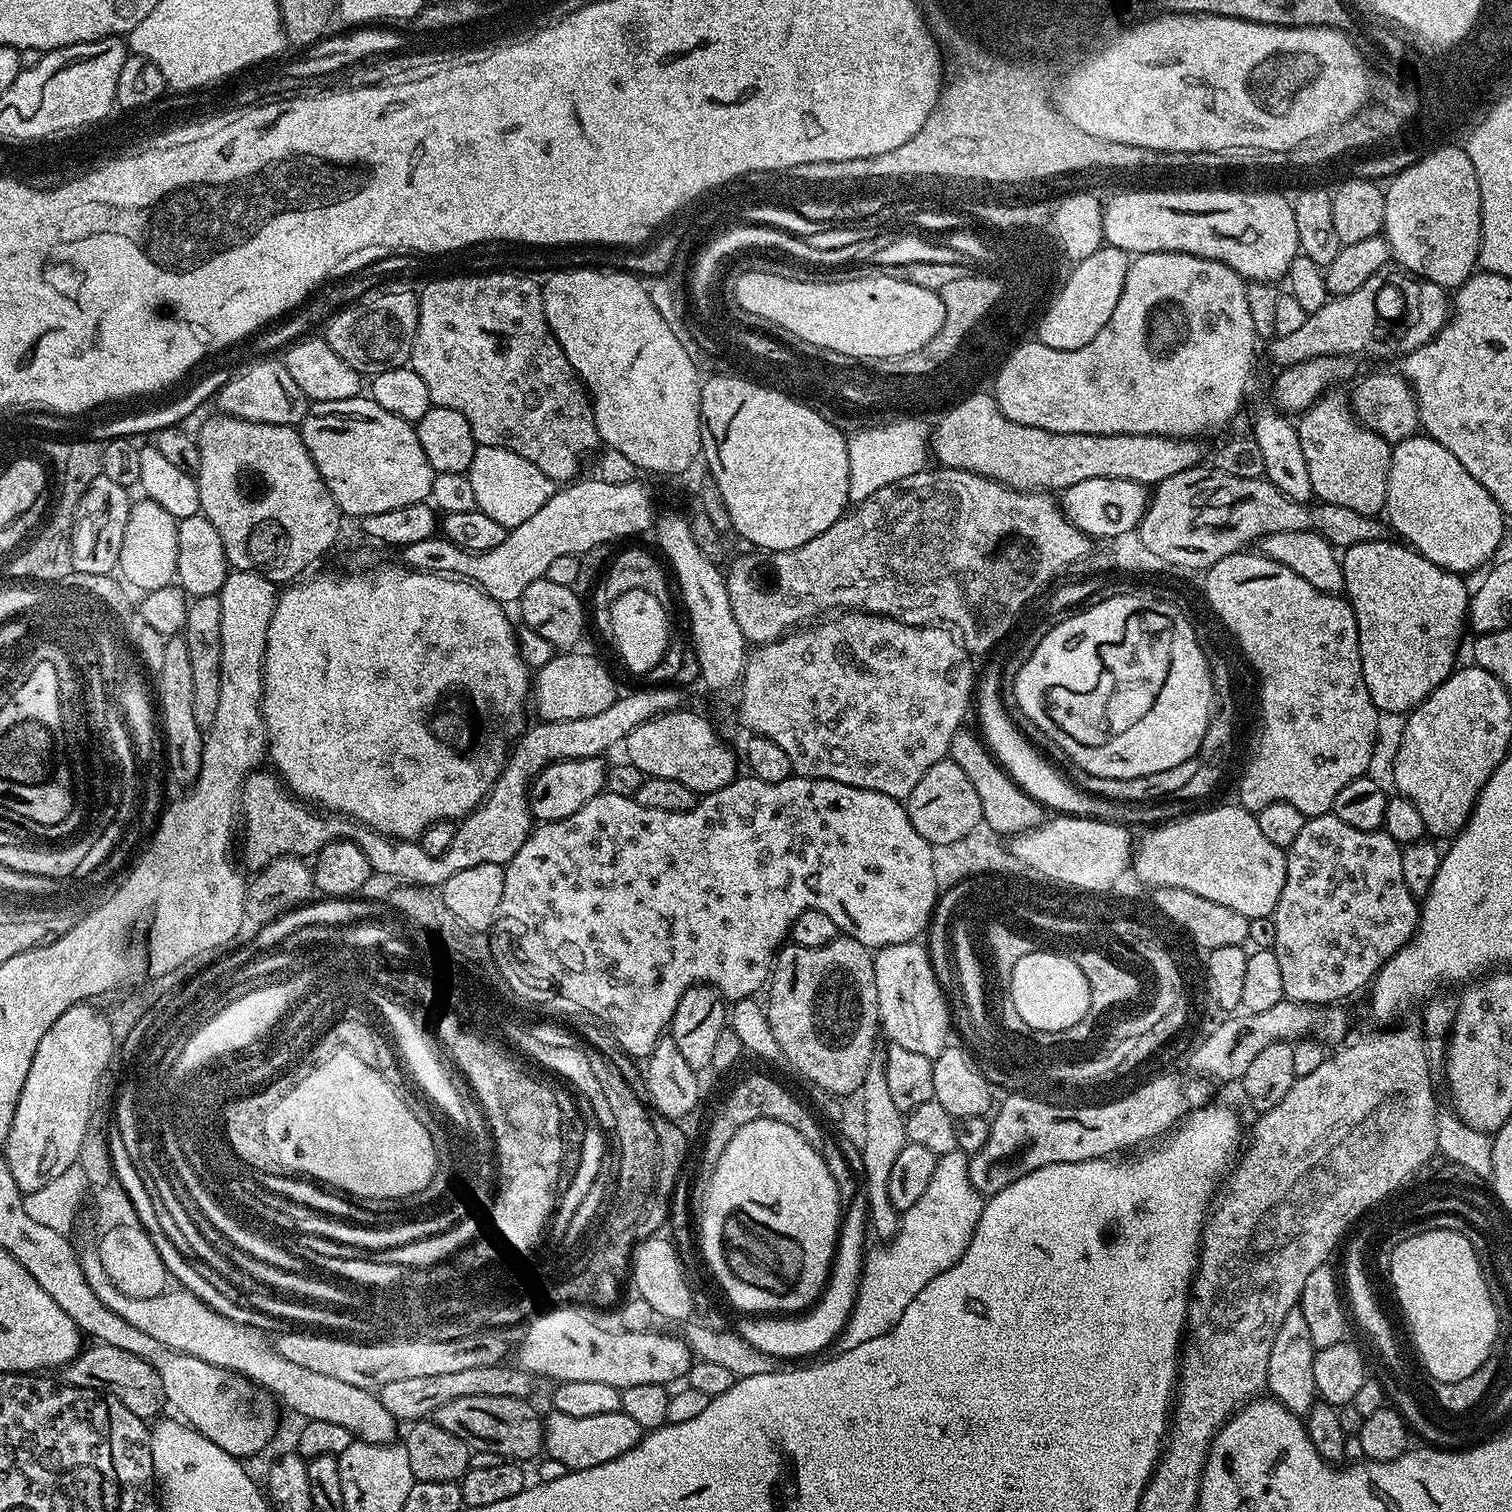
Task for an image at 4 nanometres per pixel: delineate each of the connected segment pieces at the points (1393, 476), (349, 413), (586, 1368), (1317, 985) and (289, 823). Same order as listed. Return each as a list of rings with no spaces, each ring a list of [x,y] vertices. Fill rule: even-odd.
[[[1427,434],[1392,445],[1384,506],[1391,531],[1393,528],[1408,547],[1448,572],[1465,574],[1475,568],[1483,569],[1504,540],[1506,517],[1498,502],[1446,446],[1434,442]]]
[[[367,395],[342,398],[338,402],[313,403],[298,425],[298,431],[306,450],[310,450],[310,458],[314,458],[314,466],[318,466],[318,474],[322,474],[334,502],[345,517],[363,518],[382,514],[385,510],[398,510],[398,506],[423,504],[432,495],[434,473],[430,462],[426,462],[415,427],[409,421],[390,414],[390,410],[382,410],[382,406]]]
[[[556,1306],[552,1309],[553,1312],[544,1312],[537,1320],[535,1318],[527,1321],[526,1327],[528,1329],[524,1332],[524,1337],[520,1340],[520,1345],[516,1348],[515,1363],[523,1368],[525,1372],[532,1373],[537,1378],[549,1376],[552,1382],[559,1382],[565,1380],[566,1382],[606,1382],[606,1386],[614,1386],[615,1388],[629,1388],[630,1386],[650,1386],[651,1384],[663,1384],[665,1386],[671,1385],[671,1380],[683,1381],[688,1374],[688,1366],[690,1363],[690,1349],[683,1339],[674,1336],[663,1336],[657,1330],[649,1330],[647,1332],[625,1332],[623,1330],[615,1330],[611,1332],[608,1328],[599,1328],[592,1320],[587,1320],[582,1313],[576,1308],[562,1308],[563,1306]]]
[[[1331,814],[1326,816],[1314,816],[1305,819],[1302,831],[1298,838],[1286,850],[1284,861],[1286,862],[1286,882],[1282,886],[1282,894],[1276,903],[1276,910],[1271,918],[1274,924],[1274,942],[1272,948],[1278,958],[1278,967],[1282,973],[1282,990],[1284,999],[1292,1000],[1295,1004],[1311,1004],[1313,1006],[1332,1006],[1337,1002],[1344,1002],[1347,996],[1360,992],[1369,987],[1380,968],[1387,962],[1398,949],[1404,947],[1411,940],[1418,927],[1418,902],[1412,895],[1412,891],[1406,886],[1406,878],[1402,878],[1402,854],[1401,845],[1397,844],[1390,834],[1383,830],[1367,832],[1366,830],[1354,830],[1354,826],[1346,826],[1342,818]]]
[[[671,687],[640,688],[625,696],[624,693],[617,695],[613,705],[607,707],[602,714],[588,718],[574,718],[572,721],[541,719],[533,728],[532,725],[525,727],[511,745],[504,768],[494,786],[482,803],[456,824],[454,842],[450,842],[441,856],[426,854],[426,850],[422,850],[418,842],[383,836],[370,825],[353,820],[350,816],[313,810],[307,803],[289,795],[285,785],[271,771],[250,772],[238,797],[238,812],[242,820],[244,816],[244,845],[241,848],[239,845],[238,848],[239,855],[240,852],[244,855],[243,867],[259,870],[276,856],[308,858],[332,840],[352,840],[354,846],[358,846],[358,850],[366,854],[377,877],[390,876],[386,878],[428,888],[444,885],[450,877],[458,874],[458,870],[467,870],[470,866],[506,865],[510,858],[514,858],[514,854],[518,854],[518,850],[522,850],[522,842],[526,842],[534,827],[532,811],[528,805],[528,788],[532,785],[533,776],[559,760],[603,757],[604,752],[610,751],[615,744],[616,747],[623,745],[630,730],[634,730],[642,722],[677,711],[681,707],[681,689]]]

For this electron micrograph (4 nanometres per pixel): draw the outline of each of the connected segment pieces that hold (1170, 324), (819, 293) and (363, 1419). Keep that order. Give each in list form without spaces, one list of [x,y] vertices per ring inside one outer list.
[[[1141,252],[1129,263],[1122,298],[1118,298],[1118,306],[1114,306],[1114,314],[1110,314],[1110,322],[1106,322],[1106,326],[1102,326],[1102,330],[1098,330],[1098,334],[1094,334],[1094,338],[1090,338],[1086,346],[1078,346],[1078,350],[1067,352],[1054,350],[1039,342],[1020,345],[1017,343],[1004,357],[1003,363],[995,373],[997,376],[994,395],[1002,414],[1006,414],[1010,422],[1018,422],[1022,426],[1034,426],[1058,434],[1094,434],[1095,436],[1146,434],[1173,438],[1200,438],[1203,432],[1212,432],[1235,418],[1236,411],[1244,400],[1248,379],[1252,376],[1252,359],[1256,356],[1256,343],[1258,337],[1254,330],[1254,322],[1250,319],[1250,306],[1246,306],[1246,281],[1234,270],[1230,270],[1230,266],[1181,252]]]
[[[887,274],[860,276],[857,280],[832,280],[823,284],[820,280],[795,280],[792,276],[740,276],[736,280],[735,307],[777,323],[798,339],[816,347],[854,358],[894,359],[922,350],[942,326],[946,318],[946,306],[939,292],[913,286],[911,282],[898,282]]]
[[[81,1251],[79,1258],[82,1274],[86,1276],[90,1290],[94,1290],[94,1295],[102,1302],[102,1306],[114,1310],[118,1318],[126,1318],[126,1322],[130,1322],[130,1326],[135,1329],[142,1330],[142,1334],[150,1334],[150,1338],[154,1338],[154,1342],[165,1349],[190,1354],[202,1362],[239,1372],[275,1397],[281,1405],[284,1403],[290,1411],[304,1416],[305,1421],[321,1420],[345,1427],[351,1436],[367,1444],[390,1444],[397,1439],[398,1422],[369,1389],[350,1386],[329,1375],[302,1369],[297,1363],[282,1358],[271,1347],[263,1348],[265,1333],[228,1320],[185,1290],[165,1290],[150,1298],[127,1296],[118,1290],[118,1286],[114,1286],[110,1274],[106,1274],[99,1251]]]

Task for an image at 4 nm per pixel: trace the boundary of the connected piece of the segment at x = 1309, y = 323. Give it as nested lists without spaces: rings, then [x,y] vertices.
[[[1389,266],[1368,278],[1351,294],[1331,297],[1322,308],[1309,313],[1297,332],[1269,339],[1266,354],[1275,367],[1285,368],[1314,357],[1362,354],[1374,358],[1400,358],[1433,340],[1450,319],[1450,296],[1445,288],[1428,279],[1405,272],[1398,266]]]

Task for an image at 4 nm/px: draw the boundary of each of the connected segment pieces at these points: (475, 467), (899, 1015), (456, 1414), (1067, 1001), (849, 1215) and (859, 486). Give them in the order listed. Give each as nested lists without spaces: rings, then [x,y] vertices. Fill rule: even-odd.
[[[477,446],[466,474],[474,490],[476,507],[490,514],[494,522],[502,522],[502,526],[509,530],[526,522],[526,518],[531,518],[537,510],[542,510],[542,506],[546,506],[548,499],[558,490],[553,480],[546,478],[534,462],[526,462],[522,454],[514,454],[498,446]]]
[[[913,942],[911,944],[891,944],[879,949],[874,956],[874,978],[878,986],[878,1010],[883,1035],[888,1035],[887,1039],[891,1043],[929,1058],[942,1054],[942,1050],[949,1047],[950,1044],[950,1040],[948,1040],[950,1004],[946,999],[946,993],[942,991],[934,978],[927,947],[923,943]]]
[[[489,1396],[454,1398],[454,1402],[438,1406],[434,1421],[442,1430],[468,1444],[472,1452],[498,1454],[508,1462],[535,1461],[544,1446],[544,1421],[528,1400]]]
[[[1051,950],[1020,957],[1013,966],[1010,990],[1015,1009],[1019,1009],[1025,1020],[1041,1031],[1066,1030],[1081,1021],[1087,1008],[1092,1006],[1090,982],[1086,982],[1086,974],[1082,974],[1082,970],[1078,970],[1069,958]]]
[[[859,1194],[843,1209],[832,1271],[828,1273],[828,1283],[824,1285],[820,1299],[811,1308],[799,1314],[741,1315],[740,1321],[734,1324],[735,1331],[739,1332],[742,1338],[746,1338],[750,1346],[758,1346],[758,1350],[778,1356],[784,1362],[796,1362],[799,1361],[796,1360],[799,1356],[812,1356],[823,1348],[831,1349],[852,1313],[860,1285],[860,1275],[864,1269],[864,1239],[869,1239],[869,1236],[868,1197]]]
[[[898,418],[877,428],[864,428],[847,437],[850,458],[849,501],[859,502],[870,498],[874,490],[890,486],[910,474],[924,471],[930,460],[930,428],[920,418]]]

